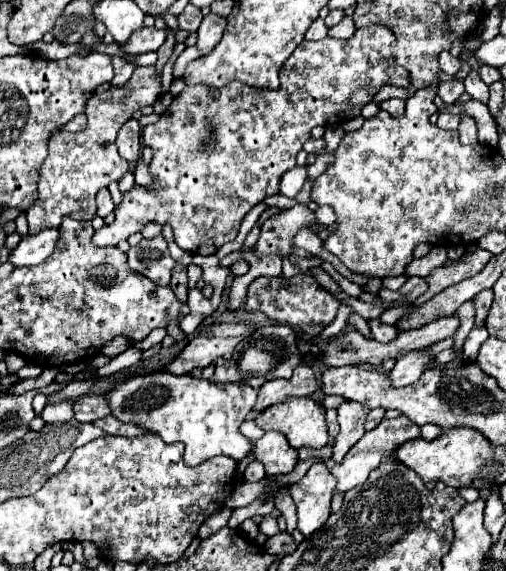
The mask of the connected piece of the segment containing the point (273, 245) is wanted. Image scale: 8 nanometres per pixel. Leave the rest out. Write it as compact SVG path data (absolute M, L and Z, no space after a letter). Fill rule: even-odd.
M296 204L294 208L280 210L278 214L270 216L260 228L260 238L256 242L256 254L258 256L272 254L272 252L278 252L280 256L288 254L292 248L294 234L304 224L312 224L316 232L320 230L316 226L314 212L308 210L308 206L304 206L304 204Z

